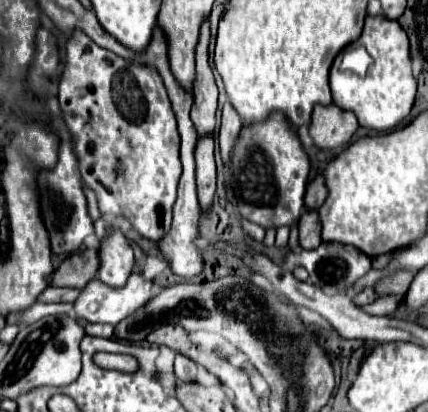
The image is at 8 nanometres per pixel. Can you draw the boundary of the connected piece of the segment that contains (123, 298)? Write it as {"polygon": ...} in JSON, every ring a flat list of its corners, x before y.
{"polygon":[[132,271,126,285,120,287,120,289,114,289,110,285,104,285,100,279,92,279,80,293,78,301,74,301,74,311,76,311,76,317,80,319,86,319,90,323,112,323,112,325,118,325,124,317,130,317,136,309,140,309,140,305,146,305,152,295,156,293,156,285,148,279,142,277,142,273,138,271]]}

